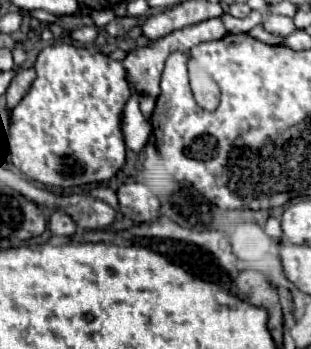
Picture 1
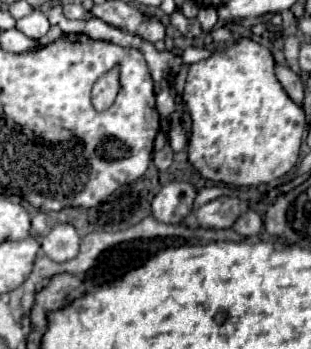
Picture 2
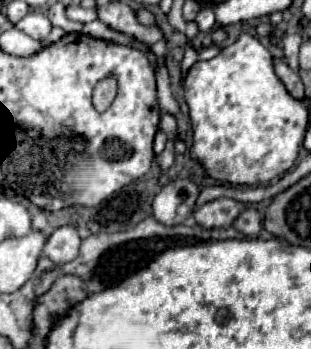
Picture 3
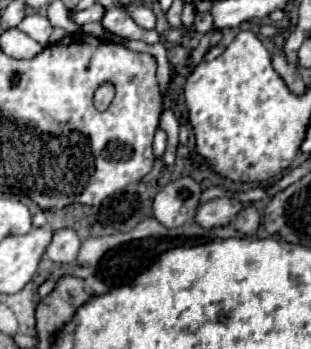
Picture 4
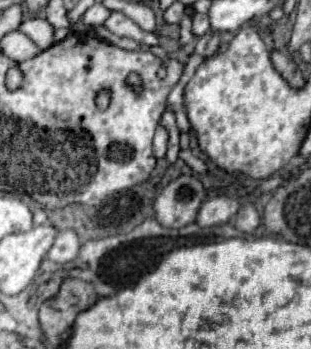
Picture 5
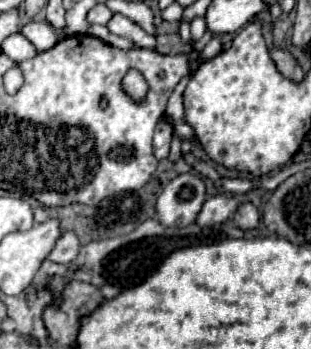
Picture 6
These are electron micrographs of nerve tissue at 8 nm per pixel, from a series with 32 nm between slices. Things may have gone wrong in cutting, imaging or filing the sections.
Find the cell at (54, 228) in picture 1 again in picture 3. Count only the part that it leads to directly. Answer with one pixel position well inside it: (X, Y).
(248, 224)

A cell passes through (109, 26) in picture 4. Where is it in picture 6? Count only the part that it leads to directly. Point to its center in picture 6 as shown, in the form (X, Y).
(119, 25)

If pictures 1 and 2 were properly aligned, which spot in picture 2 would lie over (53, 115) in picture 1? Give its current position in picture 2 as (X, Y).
(257, 115)

